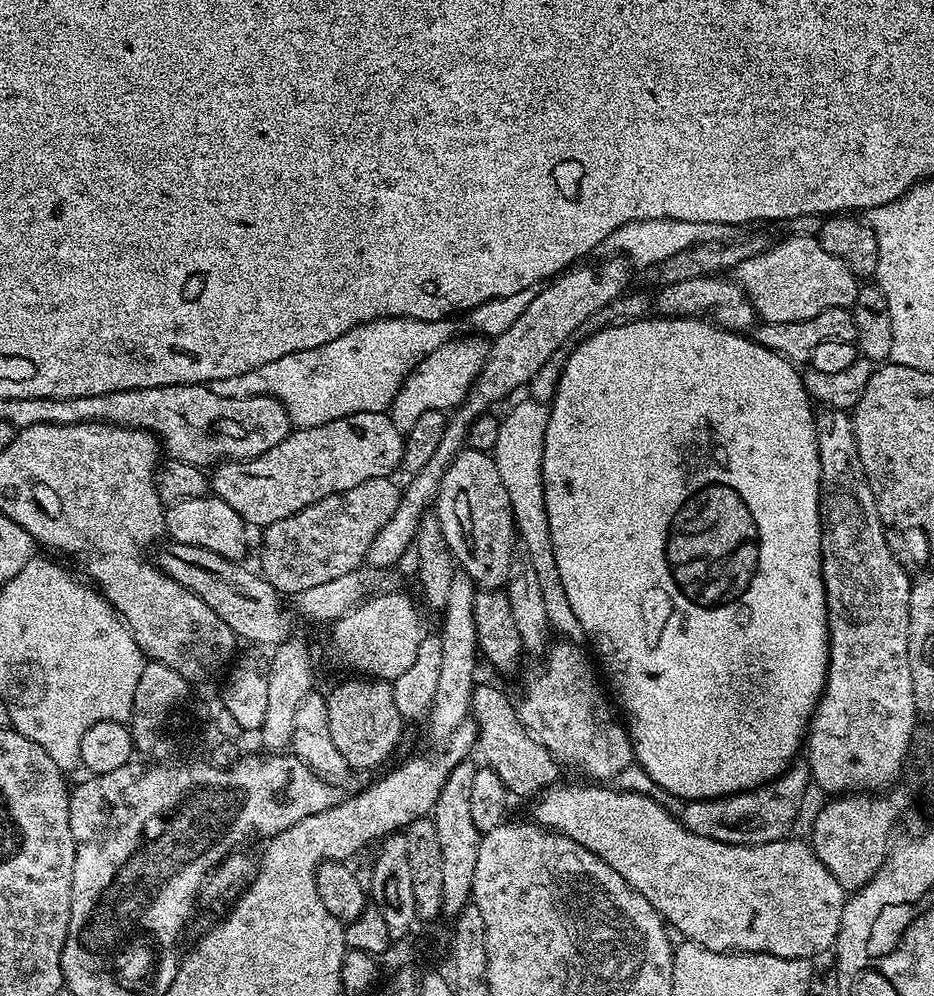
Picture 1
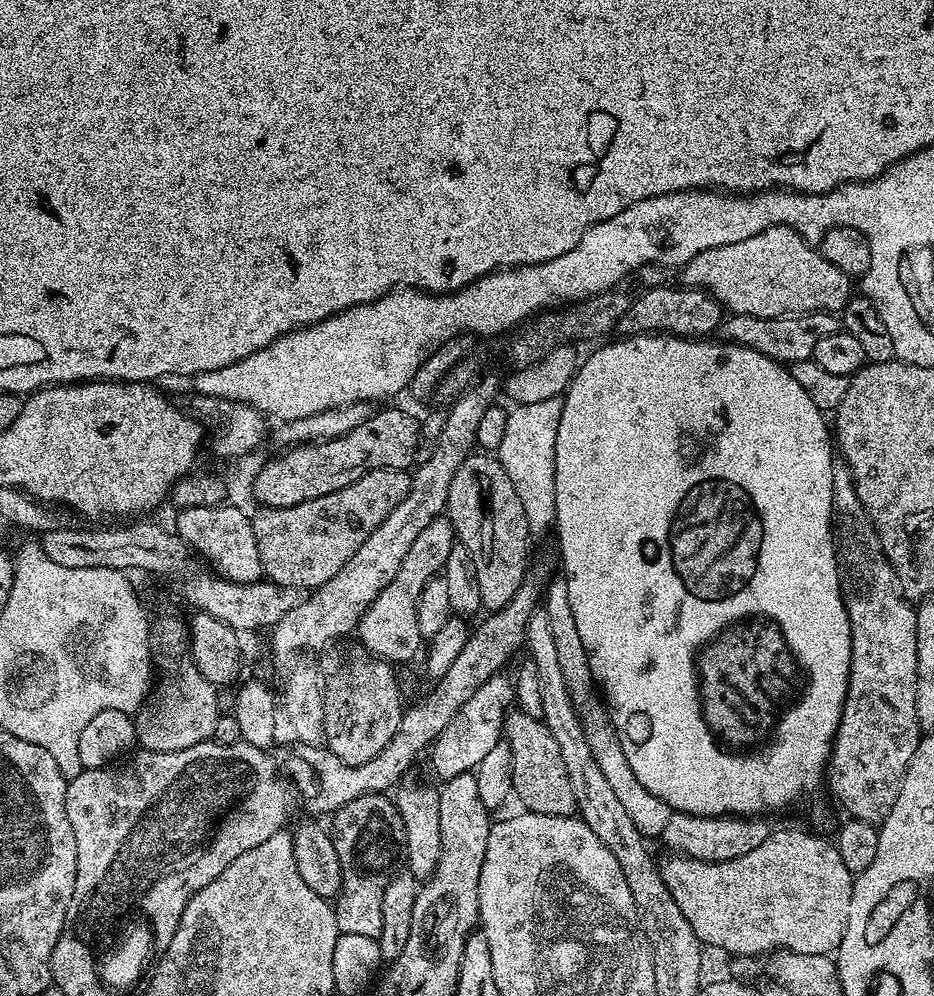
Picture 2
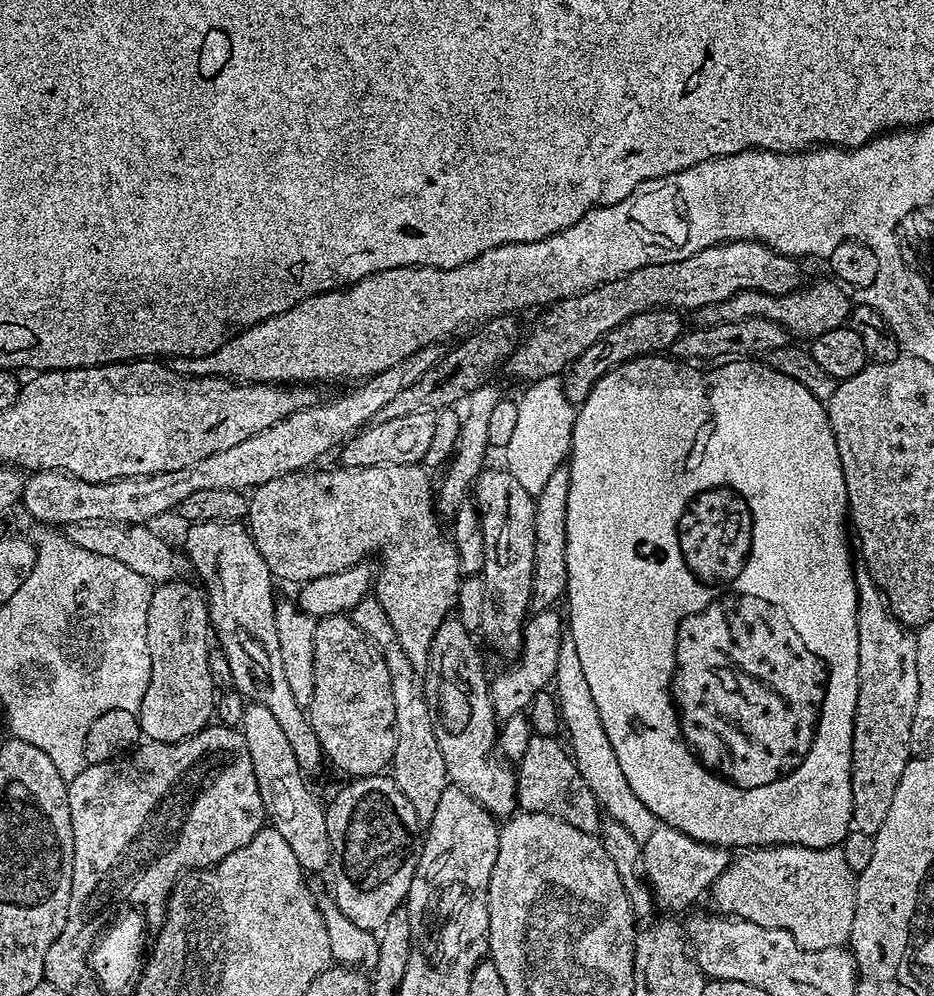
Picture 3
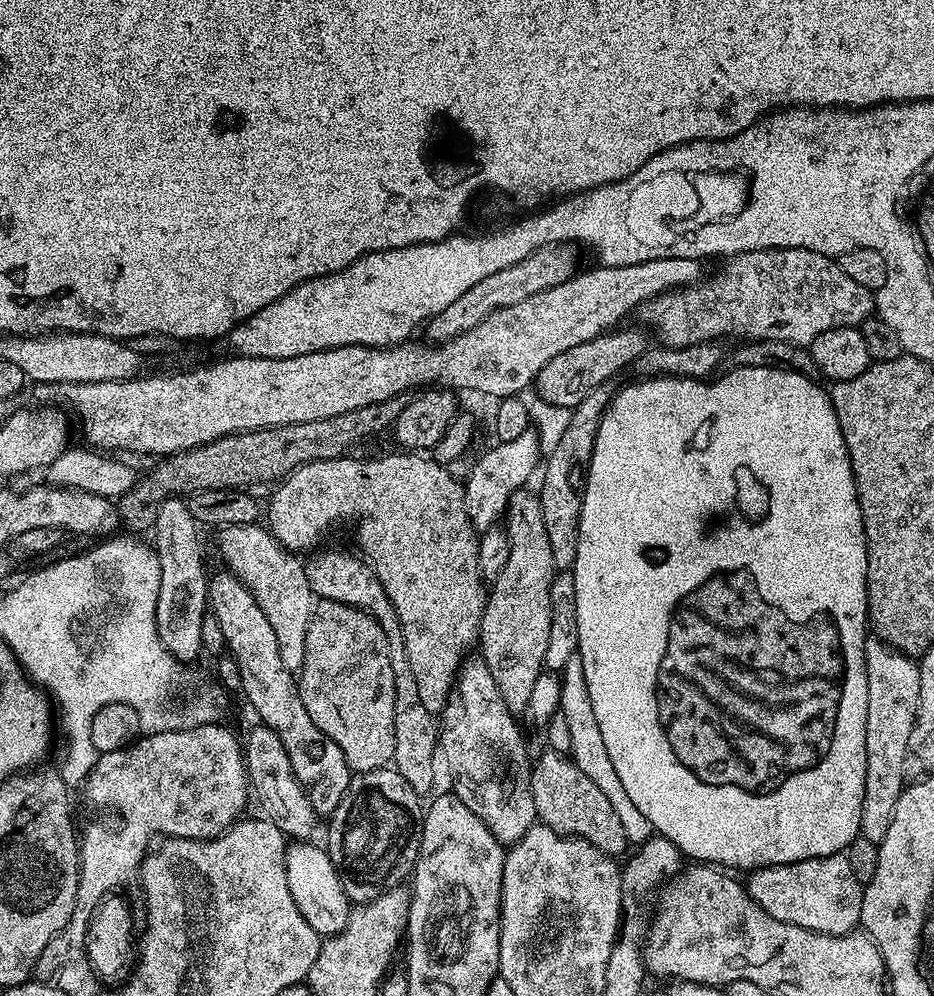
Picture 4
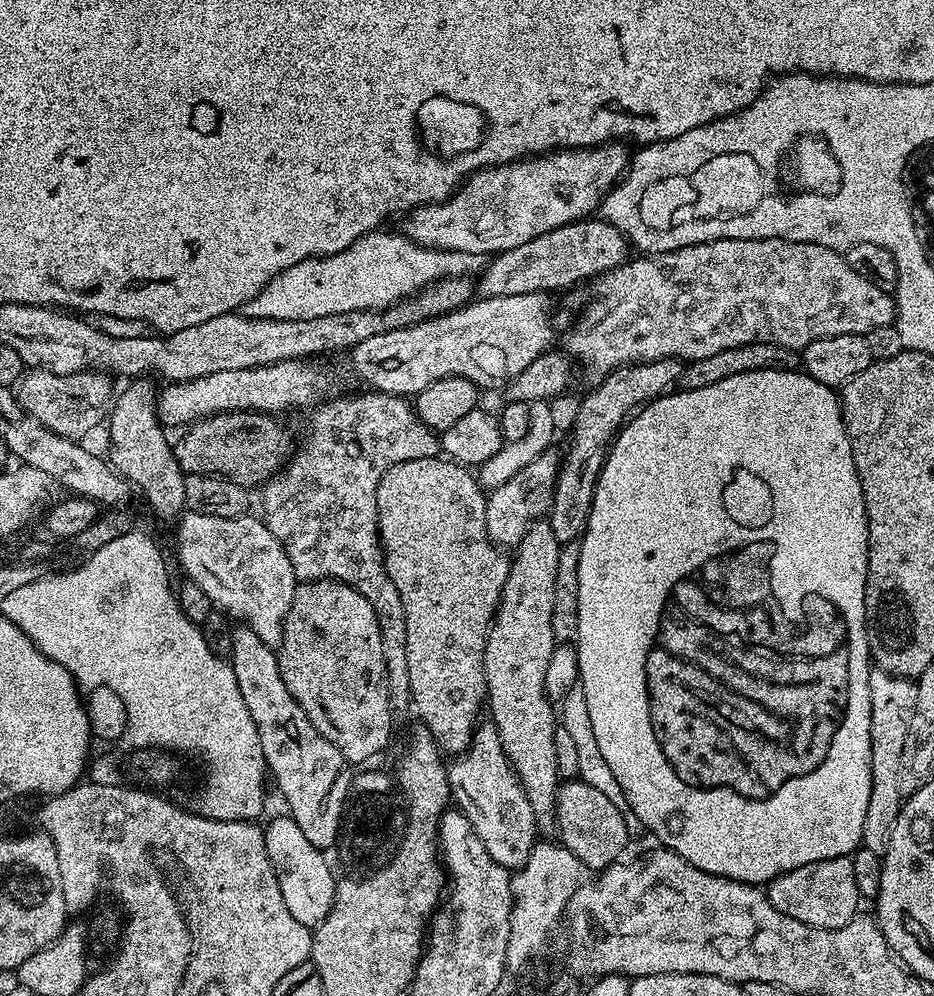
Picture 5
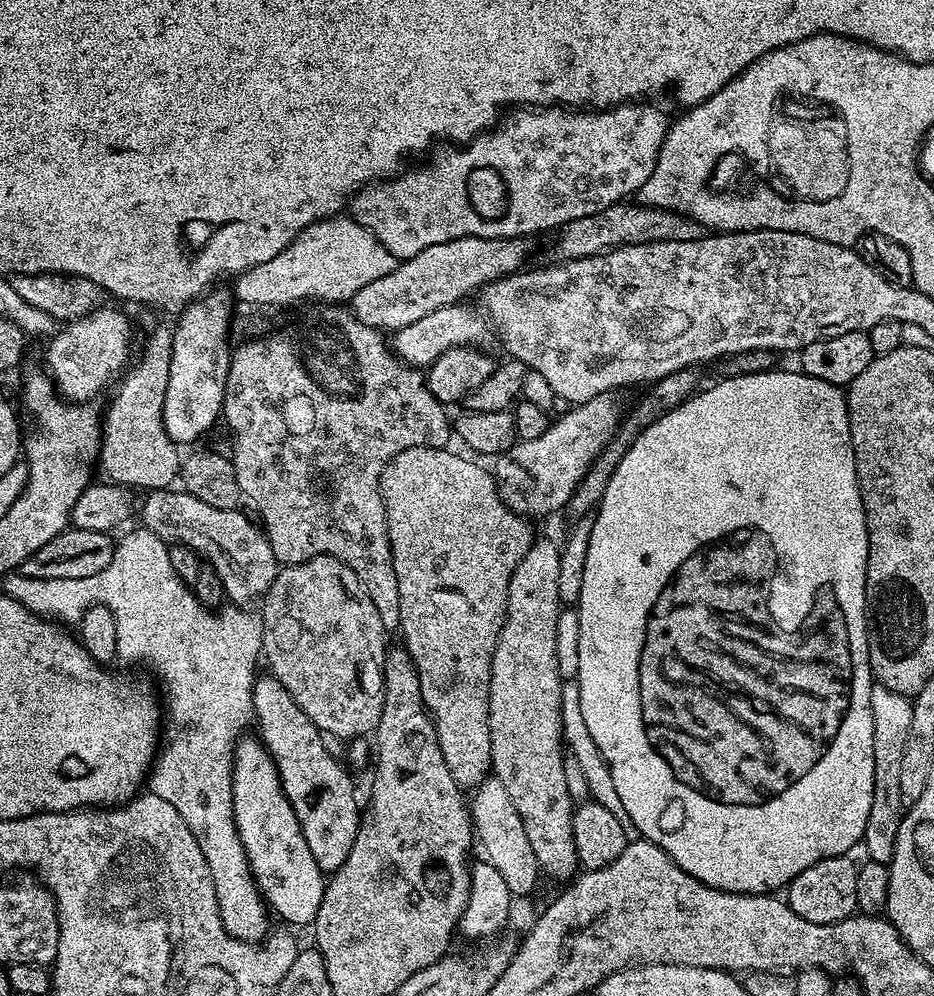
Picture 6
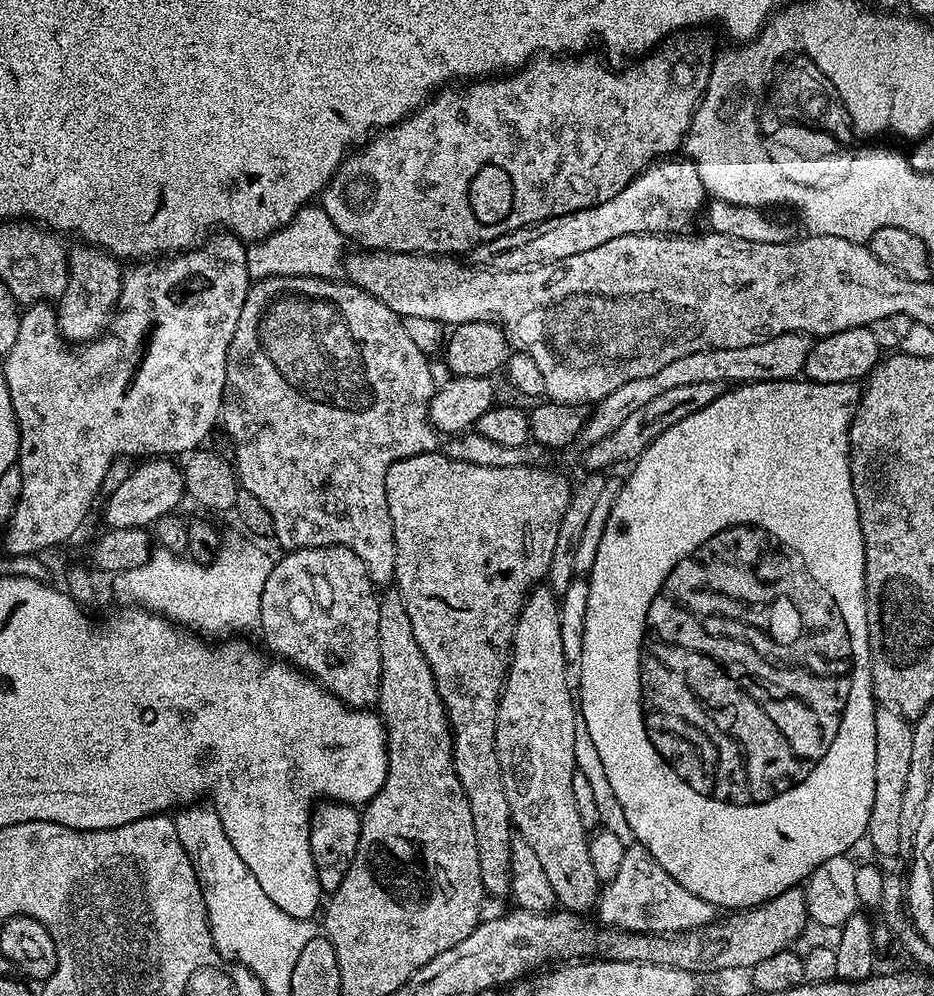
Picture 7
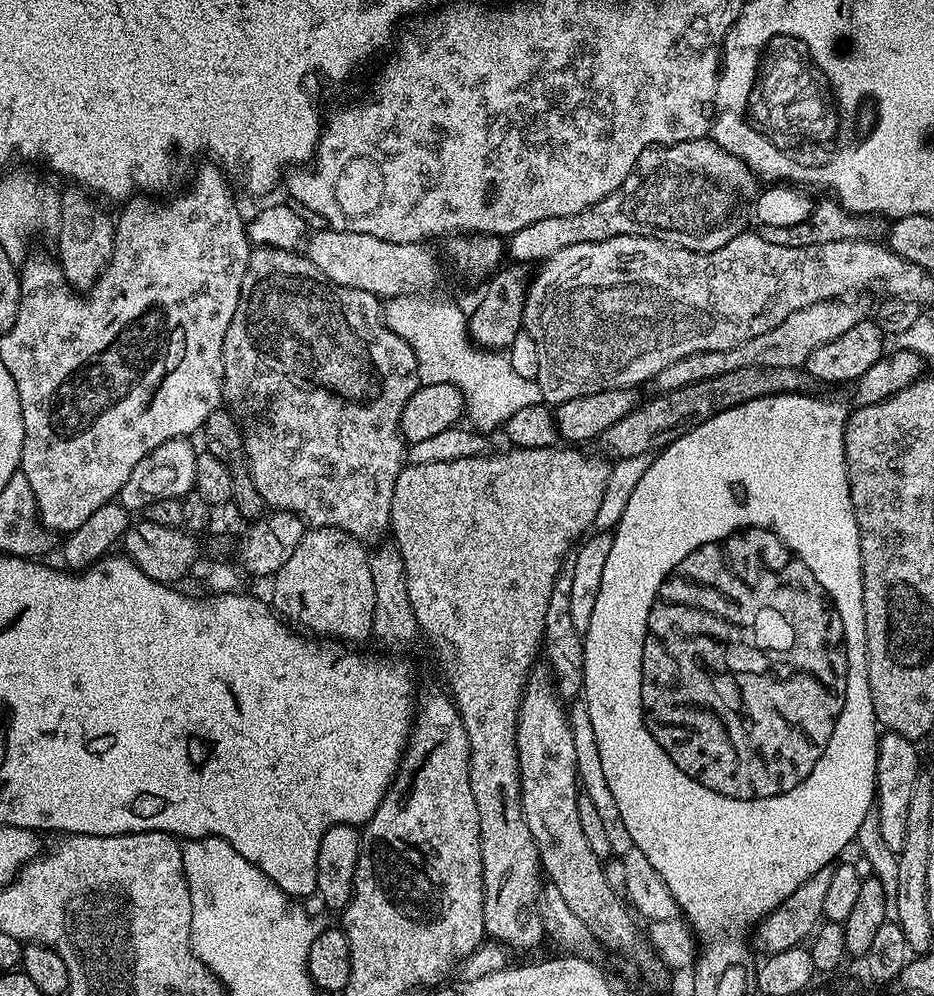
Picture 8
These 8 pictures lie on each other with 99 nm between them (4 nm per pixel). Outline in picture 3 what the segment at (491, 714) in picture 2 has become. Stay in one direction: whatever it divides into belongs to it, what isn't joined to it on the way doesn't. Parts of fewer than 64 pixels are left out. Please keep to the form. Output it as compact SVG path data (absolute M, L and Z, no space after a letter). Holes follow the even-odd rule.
M556 610L537 611L525 625L524 642L518 659L513 663L517 664L509 672L504 672L491 681L492 705L501 721L510 719L512 715L523 713L533 698L555 681L558 654L566 638L566 620L563 615L561 616L556 613Z

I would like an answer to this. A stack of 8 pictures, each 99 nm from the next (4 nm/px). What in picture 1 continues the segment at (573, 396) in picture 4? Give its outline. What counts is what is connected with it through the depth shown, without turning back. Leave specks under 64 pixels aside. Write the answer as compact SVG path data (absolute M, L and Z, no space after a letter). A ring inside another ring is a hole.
M720 274L691 278L686 282L661 287L655 293L654 308L662 316L677 316L691 320L710 317L711 323L717 328L741 334L751 333L758 323L756 311L748 295L741 290L735 279L725 278Z

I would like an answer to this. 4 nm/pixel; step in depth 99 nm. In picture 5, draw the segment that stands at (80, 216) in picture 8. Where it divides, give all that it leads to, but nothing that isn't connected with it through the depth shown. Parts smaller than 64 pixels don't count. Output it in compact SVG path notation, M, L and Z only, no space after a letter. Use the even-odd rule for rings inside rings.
M36 368L20 378L16 388L17 400L27 413L50 431L77 441L85 439L86 434L105 421L114 396L111 382L111 377L106 374L55 376L46 368Z

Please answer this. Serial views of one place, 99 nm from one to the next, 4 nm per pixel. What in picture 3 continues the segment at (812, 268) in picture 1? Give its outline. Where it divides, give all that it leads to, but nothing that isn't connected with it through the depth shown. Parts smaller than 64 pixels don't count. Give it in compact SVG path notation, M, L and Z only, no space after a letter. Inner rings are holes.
M729 240L726 244L715 244L709 248L700 248L698 254L690 254L688 258L666 262L665 264L651 264L642 266L633 272L625 272L622 278L609 280L600 284L588 292L579 292L565 300L557 299L556 303L547 309L544 316L544 324L536 324L532 333L521 339L513 354L509 357L506 368L513 372L523 382L541 380L547 376L560 376L569 364L574 363L583 352L598 338L602 338L610 330L614 330L626 318L630 318L639 312L645 312L651 308L666 308L673 310L685 310L684 308L708 308L719 306L723 300L729 300L739 292L768 292L772 296L781 296L787 292L801 287L800 268L791 256L783 256L779 250L768 248L757 240Z

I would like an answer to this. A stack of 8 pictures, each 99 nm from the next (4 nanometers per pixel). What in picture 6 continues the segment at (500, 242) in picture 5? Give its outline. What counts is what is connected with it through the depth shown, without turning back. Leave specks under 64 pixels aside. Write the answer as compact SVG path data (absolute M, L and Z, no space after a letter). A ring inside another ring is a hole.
M629 102L614 108L596 110L569 110L564 106L520 106L509 111L507 115L499 121L497 127L481 132L475 140L467 146L448 146L445 152L440 152L421 172L404 172L385 178L379 182L365 184L359 192L355 193L350 200L350 212L356 223L363 228L368 228L390 250L390 254L396 256L397 261L408 260L414 254L426 250L428 246L438 246L444 242L458 240L463 236L473 236L474 238L510 238L511 236L535 237L535 232L548 232L559 230L564 225L574 222L578 218L586 218L590 214L598 214L610 206L627 201L631 192L639 193L644 187L646 178L654 174L654 166L658 160L658 154L662 150L662 142L668 137L670 120L668 121L652 102Z

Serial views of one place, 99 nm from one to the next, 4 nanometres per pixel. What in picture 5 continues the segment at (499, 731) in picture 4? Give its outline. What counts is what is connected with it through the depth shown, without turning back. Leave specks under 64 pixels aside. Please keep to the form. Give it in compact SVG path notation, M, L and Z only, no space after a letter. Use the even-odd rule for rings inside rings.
M491 722L477 723L470 746L453 760L456 761L449 763L447 770L455 807L464 813L470 826L474 826L478 838L482 838L482 846L490 850L494 862L509 870L520 868L538 843L538 829L526 790L522 790L518 774L506 758L506 750L502 750L498 730Z

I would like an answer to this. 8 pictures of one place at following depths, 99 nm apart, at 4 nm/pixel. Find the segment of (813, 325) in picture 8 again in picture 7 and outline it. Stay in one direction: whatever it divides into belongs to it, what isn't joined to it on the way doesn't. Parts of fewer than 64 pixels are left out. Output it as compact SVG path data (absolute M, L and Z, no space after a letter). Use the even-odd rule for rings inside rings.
M787 332L751 346L711 348L686 354L685 357L662 366L661 370L649 377L626 382L617 390L611 391L606 398L597 401L585 421L580 435L581 441L584 440L585 445L601 441L607 434L620 428L622 422L630 418L630 414L634 414L639 407L646 406L651 399L658 398L665 391L674 390L677 386L697 385L698 382L737 384L795 379L804 371L811 345L811 339L805 333Z

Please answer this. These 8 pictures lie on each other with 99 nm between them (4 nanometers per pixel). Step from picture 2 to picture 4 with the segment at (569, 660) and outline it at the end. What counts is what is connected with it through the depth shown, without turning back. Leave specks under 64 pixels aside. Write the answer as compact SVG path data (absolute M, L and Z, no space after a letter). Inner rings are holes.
M575 655L566 662L566 666L559 673L561 682L561 700L559 712L566 714L566 722L570 726L570 759L576 763L578 770L610 798L610 806L614 806L614 814L622 821L622 830L626 830L626 838L633 845L639 846L653 835L654 829L646 818L642 818L642 810L634 806L630 794L622 787L618 773L610 762L610 754L606 754L606 745L602 743L602 730L598 730L598 717L594 715L594 705L590 703L590 690L586 690L586 674L582 670L582 658Z

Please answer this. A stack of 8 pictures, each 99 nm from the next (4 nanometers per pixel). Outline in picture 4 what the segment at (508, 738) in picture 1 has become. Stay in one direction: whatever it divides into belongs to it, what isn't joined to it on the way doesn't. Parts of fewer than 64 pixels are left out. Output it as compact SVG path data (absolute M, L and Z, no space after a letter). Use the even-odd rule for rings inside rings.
M544 750L540 757L535 757L532 793L537 821L559 836L590 842L590 846L613 858L623 857L629 851L626 830L622 830L622 821L618 814L614 814L614 806L610 806L610 798L606 798L606 794L602 794L602 790L598 790L598 786L594 786L594 782L590 782L590 778L586 778L586 774L582 774L565 753Z

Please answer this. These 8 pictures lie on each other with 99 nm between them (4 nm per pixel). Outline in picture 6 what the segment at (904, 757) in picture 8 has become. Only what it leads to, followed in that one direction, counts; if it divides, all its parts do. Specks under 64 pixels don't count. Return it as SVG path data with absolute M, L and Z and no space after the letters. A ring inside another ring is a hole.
M878 683L872 685L870 710L874 718L874 798L870 802L870 815L866 817L862 848L868 851L867 859L889 865L896 849L900 818L906 811L901 789L902 754L906 754L906 742L910 734L910 722L914 719L914 710L909 697Z

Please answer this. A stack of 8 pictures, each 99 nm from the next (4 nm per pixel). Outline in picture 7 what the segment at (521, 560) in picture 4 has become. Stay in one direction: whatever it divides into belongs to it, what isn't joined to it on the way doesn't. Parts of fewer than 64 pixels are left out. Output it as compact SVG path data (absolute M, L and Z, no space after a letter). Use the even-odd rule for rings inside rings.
M537 586L528 594L516 629L512 635L512 655L508 662L508 676L500 691L496 711L496 753L502 774L502 786L506 790L506 802L510 802L510 814L519 839L524 840L538 854L542 871L550 886L554 886L556 903L561 909L584 914L587 908L595 909L600 898L602 881L594 874L588 845L589 829L582 826L578 809L574 806L574 718L578 704L574 692L568 689L570 663L563 656L562 635L559 629L560 601L548 586Z

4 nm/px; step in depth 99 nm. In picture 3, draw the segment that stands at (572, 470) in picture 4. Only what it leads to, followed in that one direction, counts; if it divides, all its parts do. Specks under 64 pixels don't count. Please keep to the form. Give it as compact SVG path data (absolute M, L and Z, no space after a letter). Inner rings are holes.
M560 467L550 474L542 494L534 497L534 560L536 562L532 579L532 608L548 610L556 599L563 597L568 590L568 567L566 566L567 506L570 494L570 474L567 467Z

